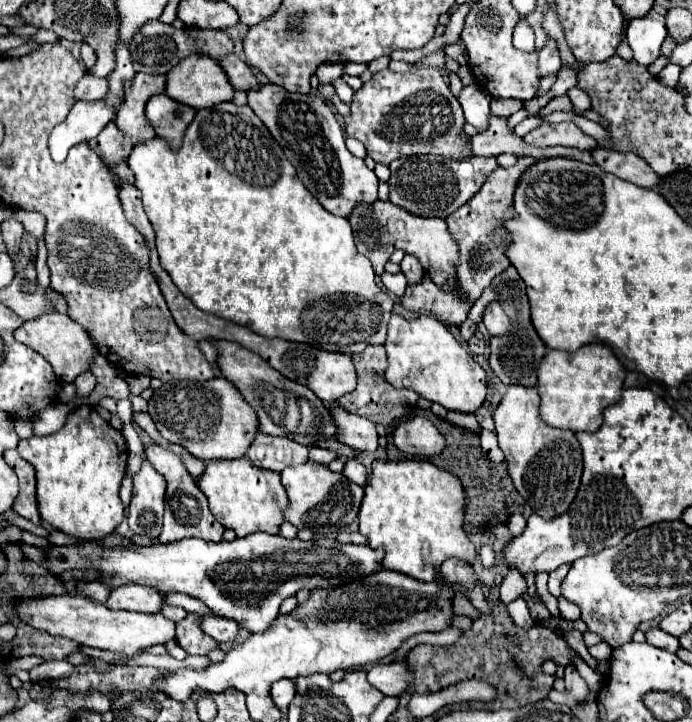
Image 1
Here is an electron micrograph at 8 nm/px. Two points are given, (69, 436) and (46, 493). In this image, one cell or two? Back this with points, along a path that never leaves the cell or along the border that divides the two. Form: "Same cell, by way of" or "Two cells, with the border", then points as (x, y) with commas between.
Same cell, by way of (72, 489)

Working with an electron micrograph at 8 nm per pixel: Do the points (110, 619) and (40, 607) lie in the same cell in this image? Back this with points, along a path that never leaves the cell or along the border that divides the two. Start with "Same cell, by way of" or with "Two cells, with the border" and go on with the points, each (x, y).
Same cell, by way of (89, 609), (73, 602)

